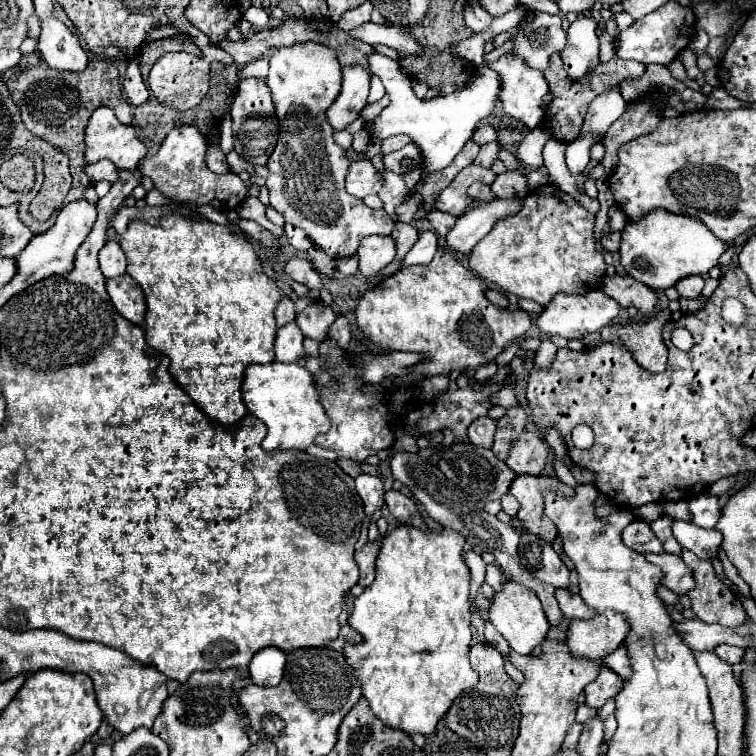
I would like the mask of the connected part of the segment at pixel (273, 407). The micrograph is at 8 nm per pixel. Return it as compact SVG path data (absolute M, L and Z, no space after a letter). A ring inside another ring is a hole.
M272 362L266 366L248 366L242 384L242 398L250 414L260 418L268 434L262 442L266 452L272 450L306 450L314 444L318 434L330 430L330 418L320 404L318 390L310 372L300 364Z

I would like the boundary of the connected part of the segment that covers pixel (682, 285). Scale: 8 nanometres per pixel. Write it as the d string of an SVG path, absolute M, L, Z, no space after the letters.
M688 276L688 278L682 278L678 284L676 284L676 290L682 298L698 298L702 294L702 288L704 288L704 280L700 276Z

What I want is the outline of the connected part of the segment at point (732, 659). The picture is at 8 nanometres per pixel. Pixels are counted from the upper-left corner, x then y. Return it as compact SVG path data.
M718 644L714 648L714 654L720 660L728 662L728 664L738 664L742 660L742 656L744 656L744 650L742 648L736 648L736 646L730 646L730 644Z

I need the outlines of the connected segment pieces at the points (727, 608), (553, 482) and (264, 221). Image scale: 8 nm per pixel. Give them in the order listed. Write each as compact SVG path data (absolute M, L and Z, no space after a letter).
M682 550L682 560L692 568L696 588L688 594L692 610L702 622L718 622L722 626L740 626L746 620L740 598L716 576L708 560L698 558L690 550Z
M516 476L516 480L510 486L510 494L520 502L520 510L514 516L522 522L524 532L536 534L546 542L554 542L556 538L556 526L550 518L544 514L544 502L542 502L542 490L556 488L560 494L574 494L572 488L556 480L554 476Z
M248 196L246 200L238 206L237 212L241 218L252 220L256 222L256 224L264 226L266 230L270 230L272 234L280 236L280 238L285 235L283 227L274 226L274 224L266 218L266 206L258 200L258 197Z

